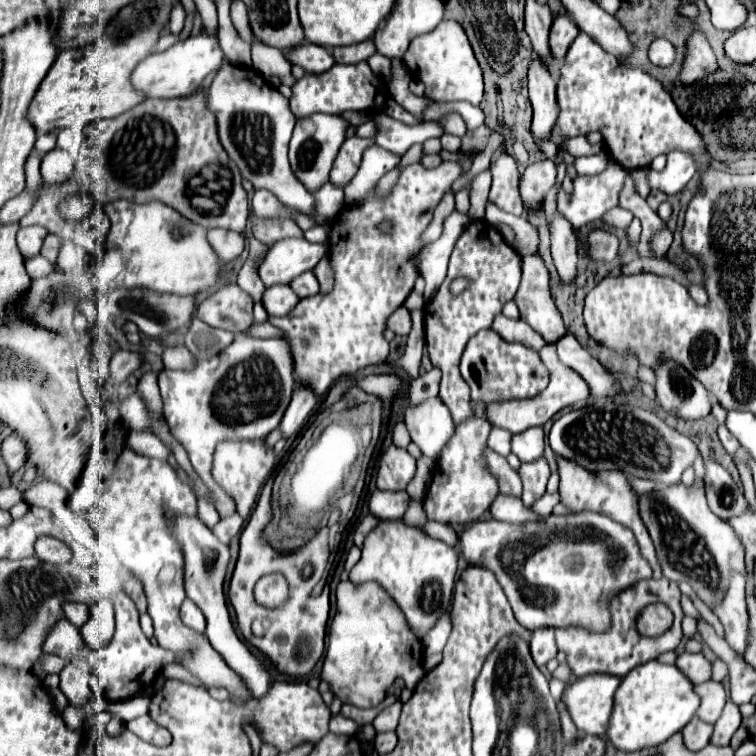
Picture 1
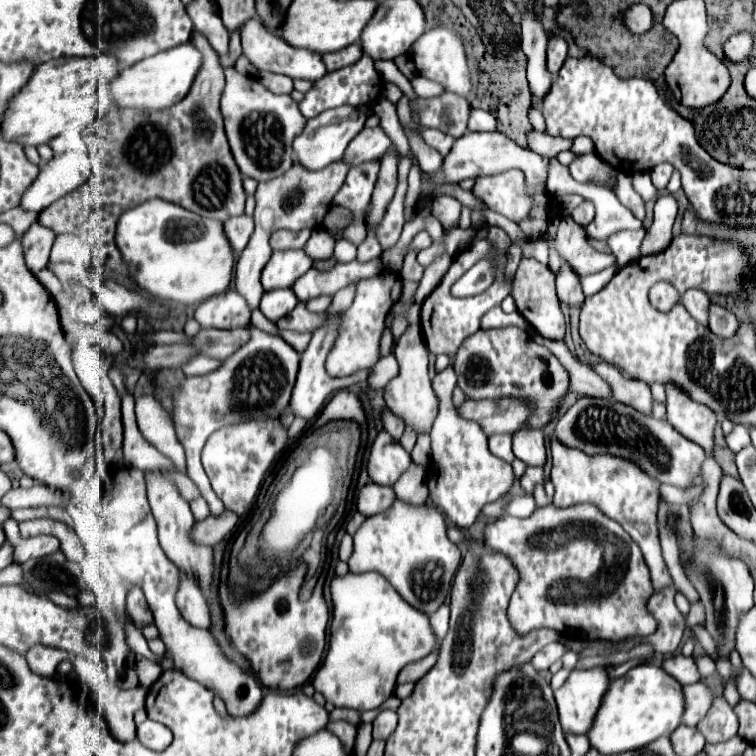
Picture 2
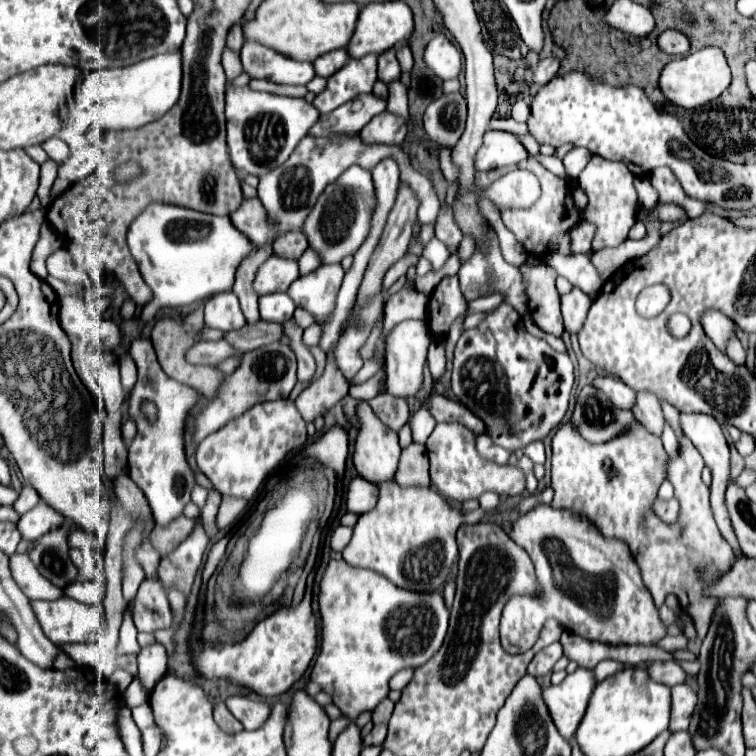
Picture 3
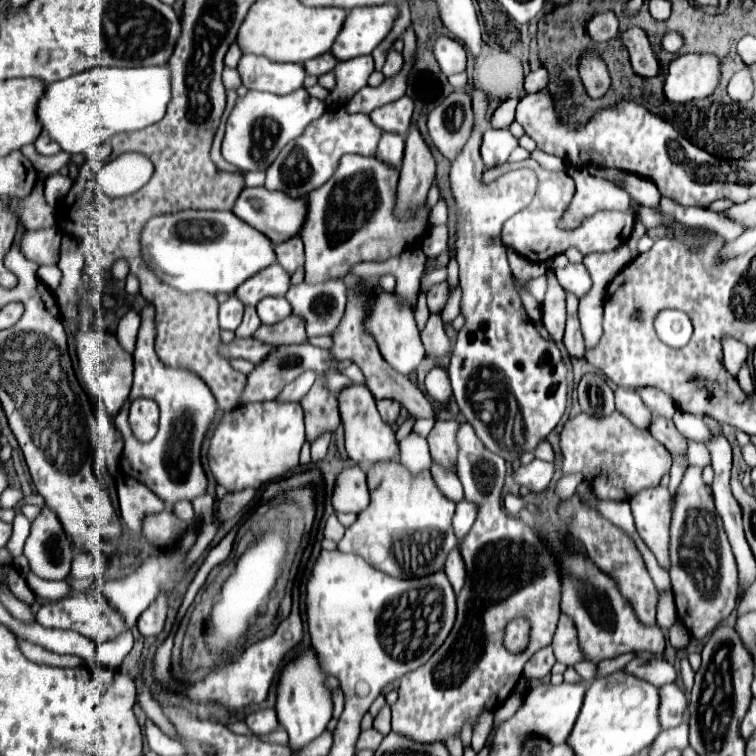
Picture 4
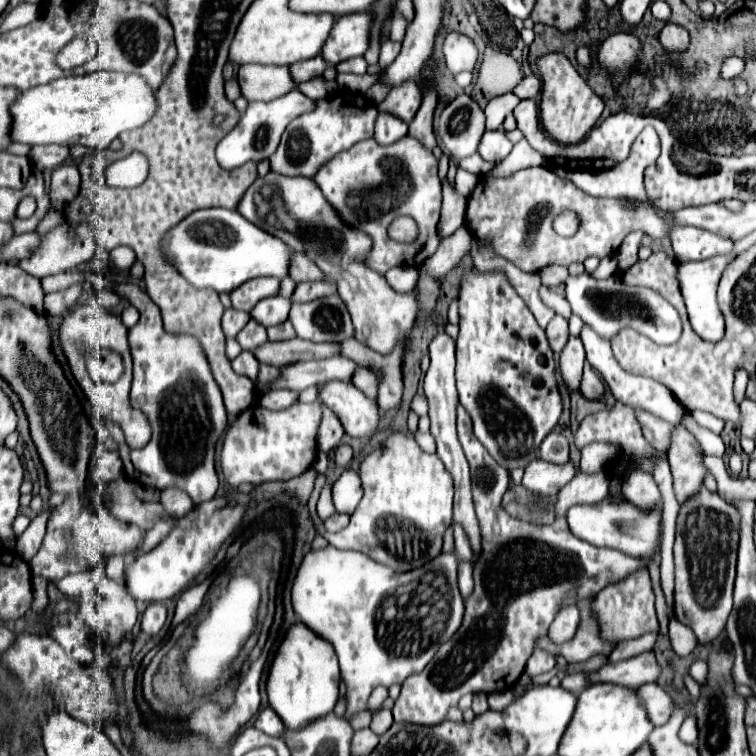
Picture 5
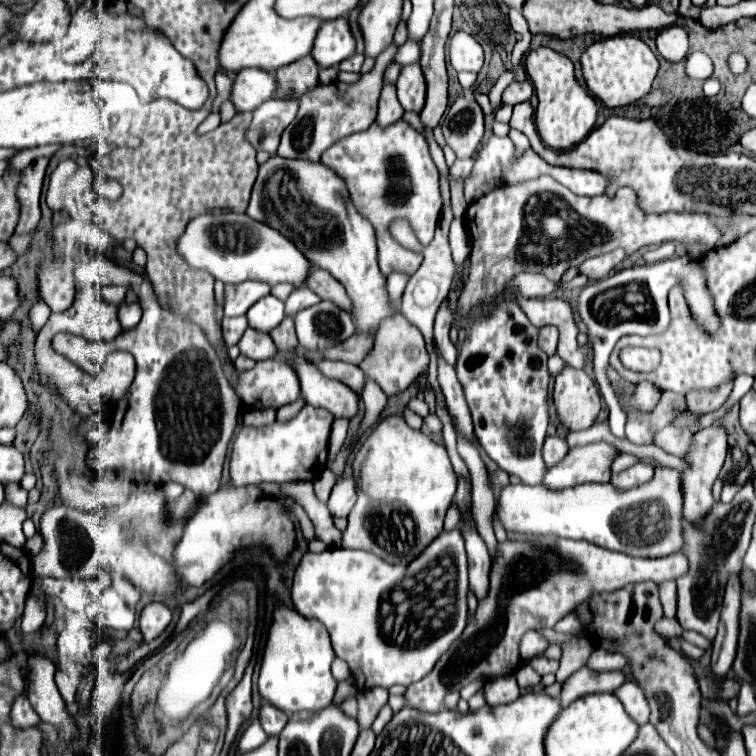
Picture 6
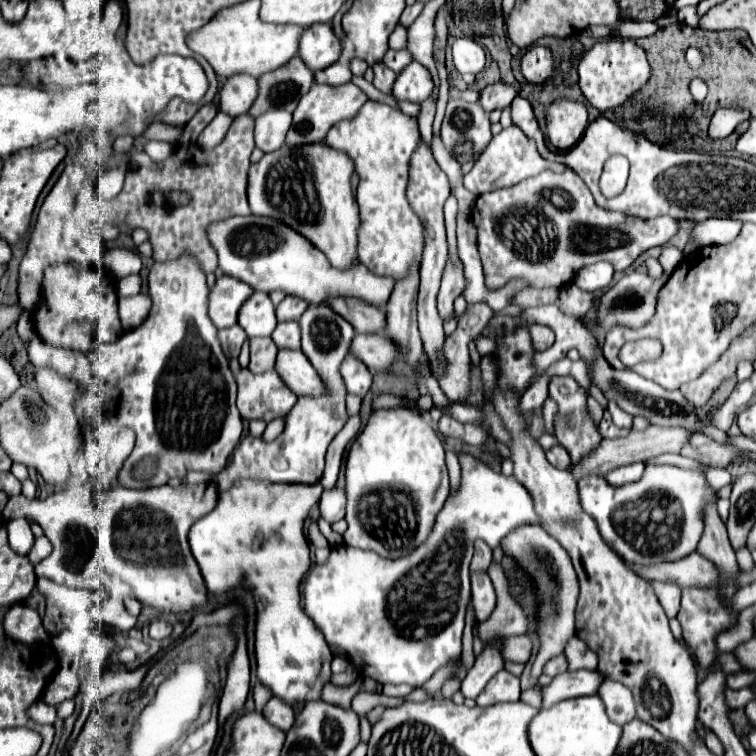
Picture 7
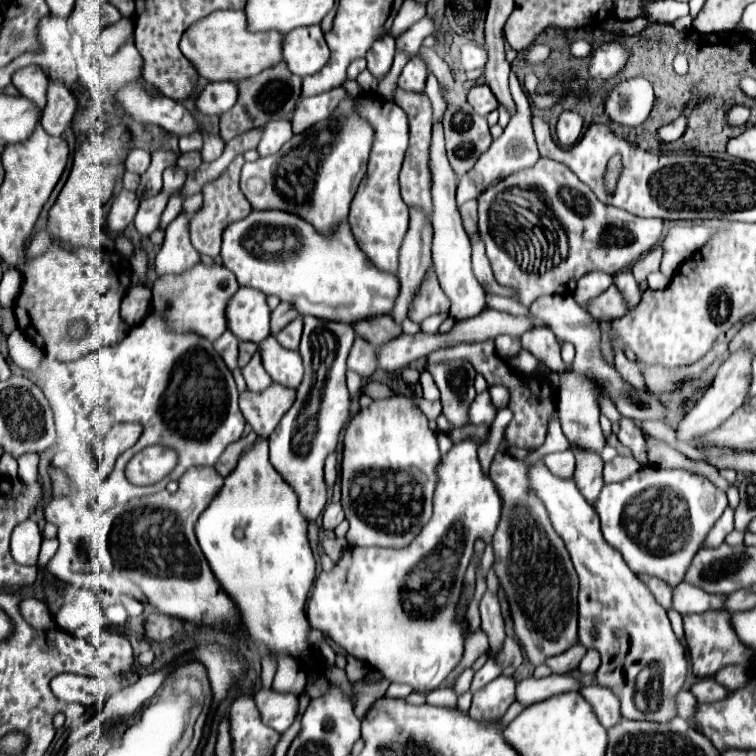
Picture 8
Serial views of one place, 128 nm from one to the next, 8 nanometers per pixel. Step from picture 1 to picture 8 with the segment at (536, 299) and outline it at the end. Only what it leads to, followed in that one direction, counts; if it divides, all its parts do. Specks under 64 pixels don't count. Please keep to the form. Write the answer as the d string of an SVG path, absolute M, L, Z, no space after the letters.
M536 326L534 330L526 332L520 338L520 342L522 342L522 348L532 352L538 360L546 362L546 366L550 366L552 372L562 374L568 370L568 366L562 362L561 346L552 330L544 328L544 326Z

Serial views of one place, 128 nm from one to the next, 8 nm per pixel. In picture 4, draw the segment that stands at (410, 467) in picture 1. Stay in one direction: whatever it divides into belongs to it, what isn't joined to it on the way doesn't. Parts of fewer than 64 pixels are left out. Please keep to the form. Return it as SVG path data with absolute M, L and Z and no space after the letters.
M352 384L340 392L338 400L340 400L340 416L344 422L344 430L346 430L348 458L360 466L372 466L376 462L396 460L400 450L398 450L394 430L392 430L392 426L388 426L380 420L372 392L364 384Z

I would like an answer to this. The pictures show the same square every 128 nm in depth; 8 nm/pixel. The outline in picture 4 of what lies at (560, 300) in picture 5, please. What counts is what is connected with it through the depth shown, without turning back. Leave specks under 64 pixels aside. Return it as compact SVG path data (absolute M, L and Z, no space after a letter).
M544 276L526 282L526 292L530 292L538 302L542 302L542 298L544 298L544 288L546 288L546 280L544 280Z

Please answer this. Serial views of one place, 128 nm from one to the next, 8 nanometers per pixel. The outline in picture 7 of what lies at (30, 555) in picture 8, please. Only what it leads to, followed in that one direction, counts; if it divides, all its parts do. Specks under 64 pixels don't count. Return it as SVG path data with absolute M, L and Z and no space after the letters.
M14 518L6 522L6 530L8 530L8 538L10 538L10 546L14 552L20 554L28 554L34 542L34 534L30 530L30 524L26 518Z

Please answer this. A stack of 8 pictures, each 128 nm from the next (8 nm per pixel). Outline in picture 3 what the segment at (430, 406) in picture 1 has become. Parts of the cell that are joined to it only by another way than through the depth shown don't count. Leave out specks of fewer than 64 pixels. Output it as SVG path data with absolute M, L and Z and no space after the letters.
M404 320L404 322L396 324L396 328L388 334L388 338L386 338L386 370L388 370L386 392L390 396L414 400L416 394L422 390L428 346L432 342L426 334L428 334L428 326L424 320Z

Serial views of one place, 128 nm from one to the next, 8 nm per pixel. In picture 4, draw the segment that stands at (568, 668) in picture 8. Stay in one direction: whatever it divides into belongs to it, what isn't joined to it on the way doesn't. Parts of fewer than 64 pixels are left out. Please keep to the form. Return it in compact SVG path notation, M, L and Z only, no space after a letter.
M546 646L546 648L542 648L540 652L536 652L536 654L532 656L532 660L528 660L528 664L524 666L524 676L526 676L528 680L532 680L532 678L538 678L538 680L540 680L540 678L544 678L544 676L550 674L554 662L556 662L554 652L552 652L550 646Z

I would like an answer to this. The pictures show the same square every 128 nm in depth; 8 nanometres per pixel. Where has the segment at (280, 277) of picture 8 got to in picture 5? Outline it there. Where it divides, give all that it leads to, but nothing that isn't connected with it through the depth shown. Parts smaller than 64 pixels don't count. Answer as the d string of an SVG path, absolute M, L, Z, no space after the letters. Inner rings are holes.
M206 208L196 210L168 230L164 258L196 288L212 288L216 292L232 292L246 280L258 276L286 276L290 250L282 240L268 236L244 220L236 210ZM396 266L386 272L386 280L396 292L408 292L416 286L418 272L414 266Z

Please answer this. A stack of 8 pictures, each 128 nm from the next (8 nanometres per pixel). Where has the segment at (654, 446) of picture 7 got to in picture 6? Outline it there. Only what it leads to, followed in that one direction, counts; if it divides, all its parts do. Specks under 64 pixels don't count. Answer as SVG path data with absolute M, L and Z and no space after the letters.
M592 442L570 448L560 464L546 470L542 486L550 490L562 490L584 482L606 484L610 482L610 464L616 454L618 452L608 442Z

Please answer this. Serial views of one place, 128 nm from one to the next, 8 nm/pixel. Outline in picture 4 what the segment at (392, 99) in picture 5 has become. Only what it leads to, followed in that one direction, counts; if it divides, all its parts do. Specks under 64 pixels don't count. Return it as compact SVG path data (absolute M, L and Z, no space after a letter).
M402 96L400 100L386 104L382 108L376 108L370 114L370 120L382 130L382 132L392 132L392 134L406 134L410 128L410 118L412 118L414 104L408 100L408 96Z

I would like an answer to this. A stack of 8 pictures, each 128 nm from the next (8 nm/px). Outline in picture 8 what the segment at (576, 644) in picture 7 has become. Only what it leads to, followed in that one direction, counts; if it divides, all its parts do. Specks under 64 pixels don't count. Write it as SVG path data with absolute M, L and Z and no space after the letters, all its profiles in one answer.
M586 650L584 658L580 660L578 670L584 672L584 674L594 674L598 666L600 666L600 656L598 656L598 652L596 652L596 650Z

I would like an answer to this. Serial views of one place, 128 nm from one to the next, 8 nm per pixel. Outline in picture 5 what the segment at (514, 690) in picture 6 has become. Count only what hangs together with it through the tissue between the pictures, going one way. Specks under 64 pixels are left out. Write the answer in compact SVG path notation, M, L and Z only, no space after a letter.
M510 690L510 692L500 692L500 696L488 696L488 706L490 706L490 710L500 712L500 710L504 710L512 700L514 700L512 690Z

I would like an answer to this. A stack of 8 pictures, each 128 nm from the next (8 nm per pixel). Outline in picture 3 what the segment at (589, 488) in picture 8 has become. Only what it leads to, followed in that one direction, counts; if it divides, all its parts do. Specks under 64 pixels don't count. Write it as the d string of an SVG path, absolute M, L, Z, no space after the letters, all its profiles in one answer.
M572 288L572 292L562 294L562 316L568 332L578 332L582 328L590 304L590 296L580 292L580 288Z

